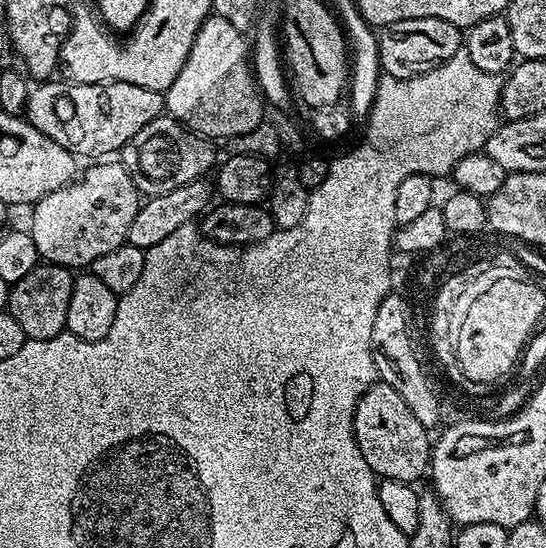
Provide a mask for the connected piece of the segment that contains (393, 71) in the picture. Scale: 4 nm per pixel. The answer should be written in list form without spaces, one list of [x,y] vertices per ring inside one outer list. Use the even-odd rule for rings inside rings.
[[[434,16],[398,20],[383,27],[378,34],[380,70],[390,78],[419,78],[427,70],[435,70],[444,62],[461,53],[461,27],[450,24],[450,20],[438,20]]]

